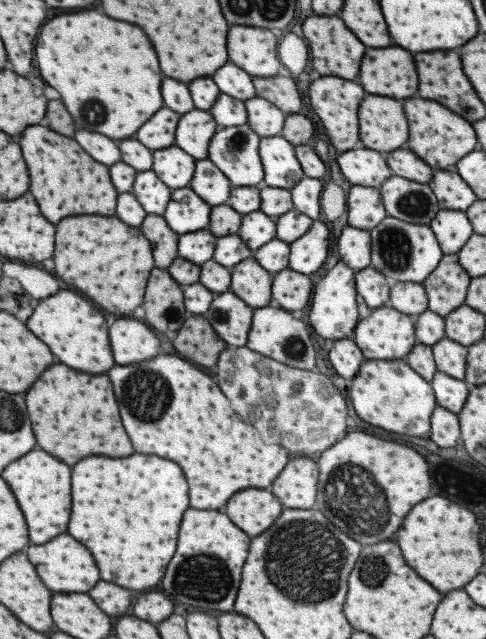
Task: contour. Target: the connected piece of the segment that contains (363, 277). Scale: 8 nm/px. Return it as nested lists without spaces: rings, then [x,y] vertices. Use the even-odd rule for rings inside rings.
[[[366,267],[354,271],[355,292],[370,309],[384,306],[390,291],[390,280],[379,271]]]

